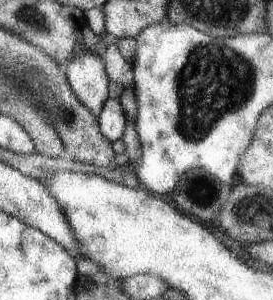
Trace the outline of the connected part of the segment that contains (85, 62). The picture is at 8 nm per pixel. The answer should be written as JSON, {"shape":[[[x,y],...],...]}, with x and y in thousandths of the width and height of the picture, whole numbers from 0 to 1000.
{"shape":[[[293,147],[278,177],[242,220],[242,257],[282,330],[348,387],[363,383],[377,347],[399,327],[396,283],[403,263],[385,243],[385,213],[374,187],[333,173],[319,157]]]}

